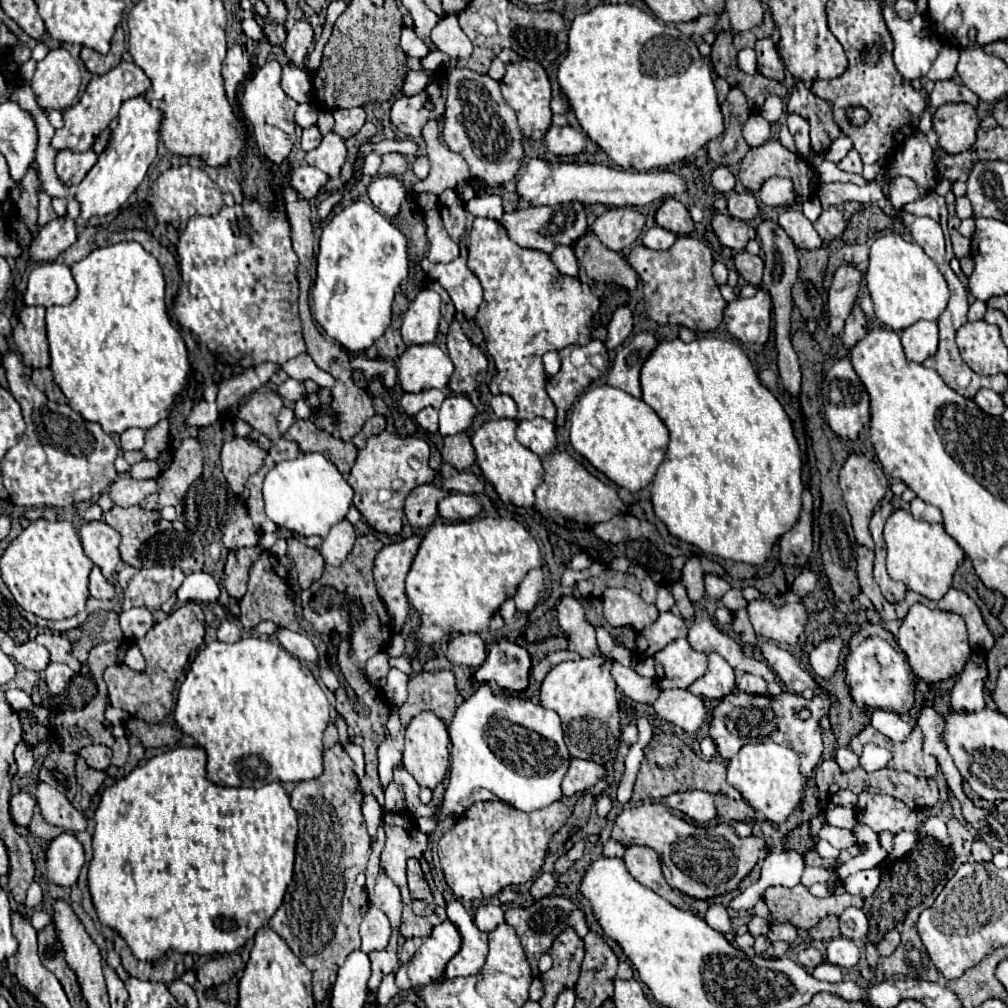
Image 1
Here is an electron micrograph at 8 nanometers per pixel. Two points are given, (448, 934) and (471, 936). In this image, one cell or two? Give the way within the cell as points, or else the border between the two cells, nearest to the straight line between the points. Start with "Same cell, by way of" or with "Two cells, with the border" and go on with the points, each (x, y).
Two cells, with the border (443, 978), (444, 970), (446, 969), (448, 962), (460, 951), (462, 943), (462, 935), (460, 934), (458, 927), (451, 920), (447, 919)

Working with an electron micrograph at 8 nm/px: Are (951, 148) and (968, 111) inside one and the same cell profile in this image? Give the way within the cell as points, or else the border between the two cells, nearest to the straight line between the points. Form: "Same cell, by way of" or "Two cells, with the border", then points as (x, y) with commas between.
Same cell, by way of (959, 132)

